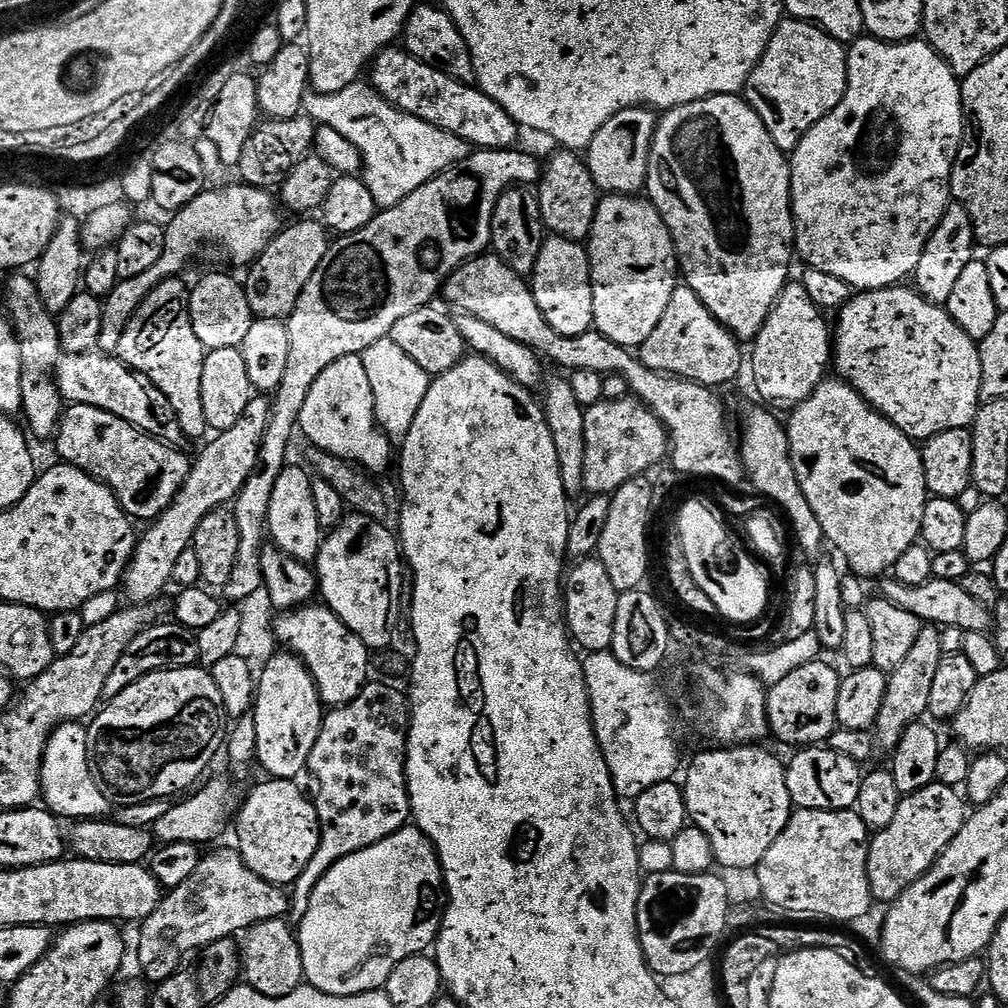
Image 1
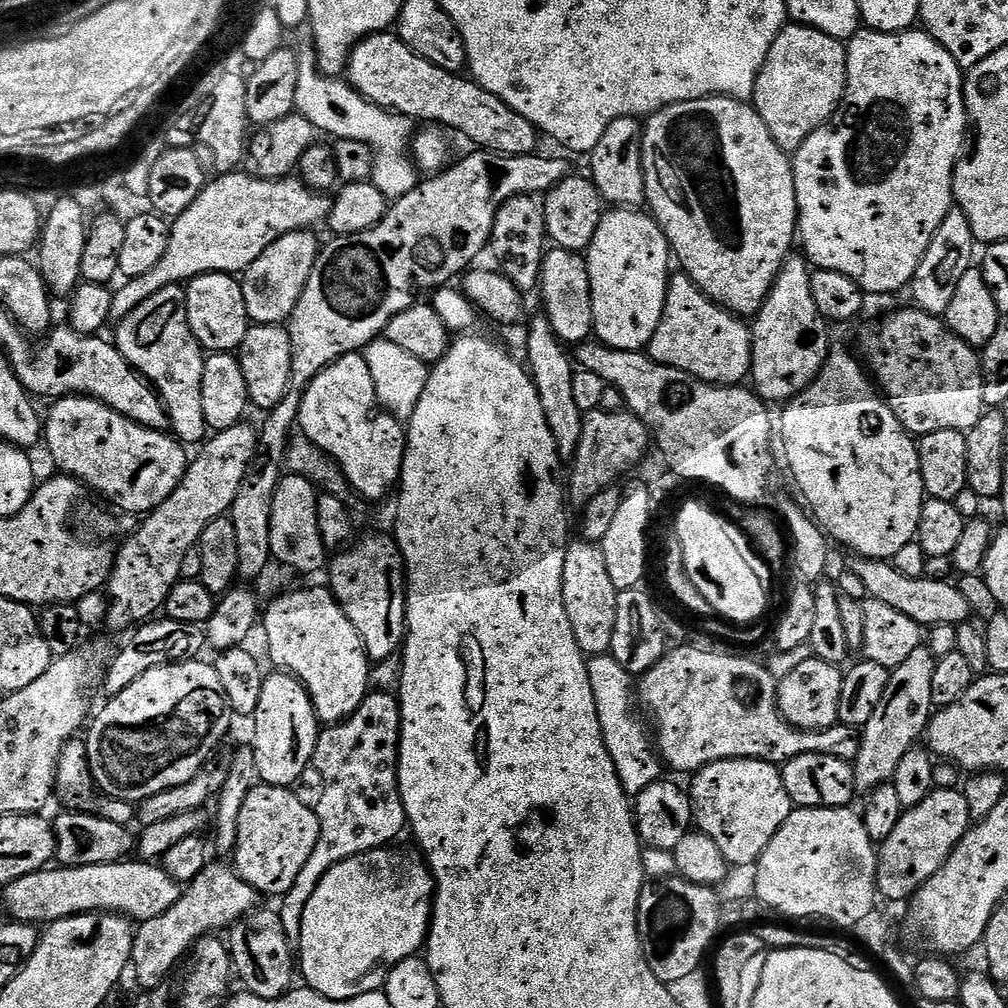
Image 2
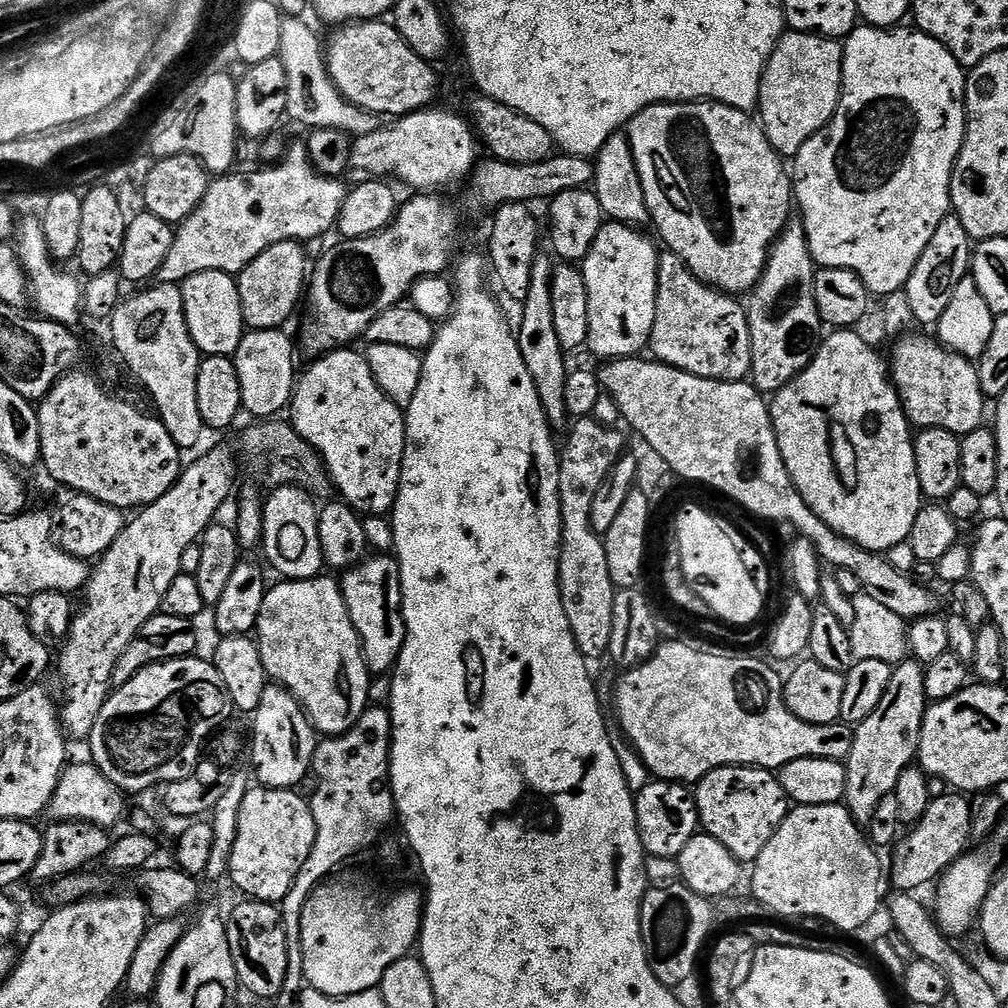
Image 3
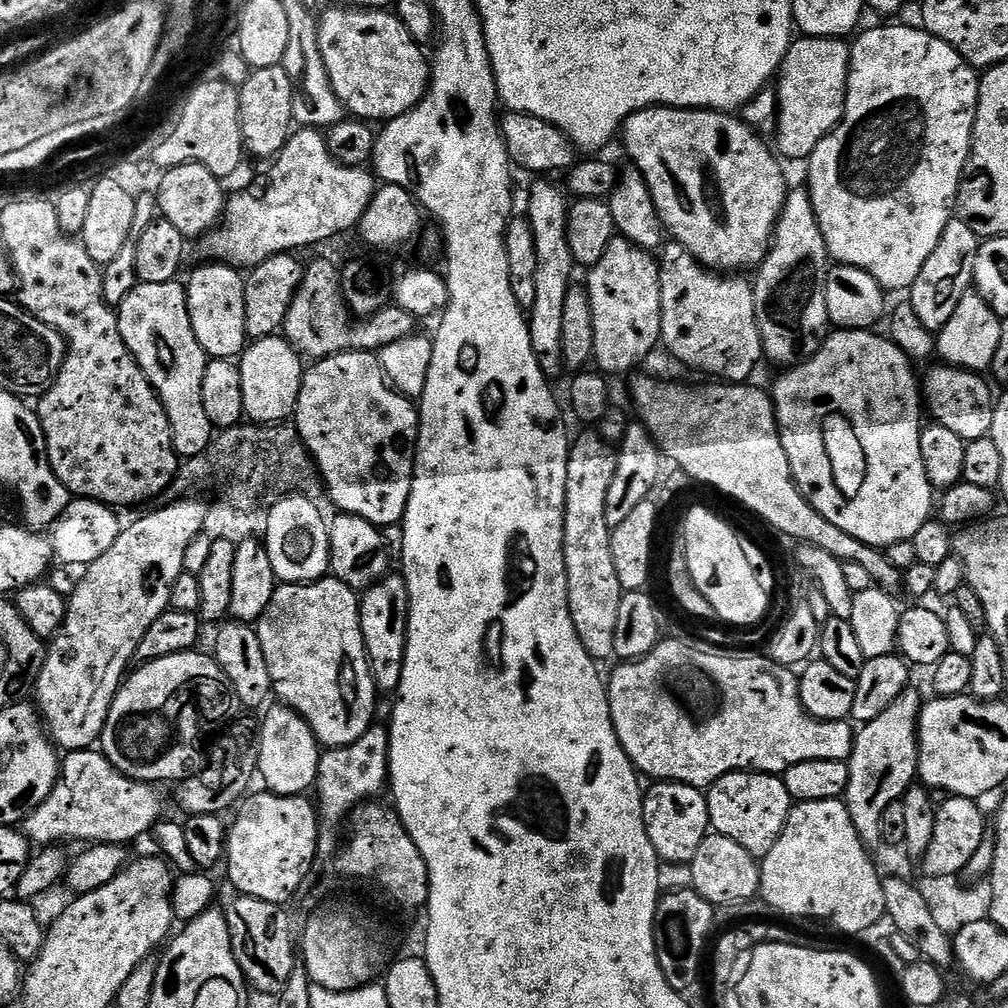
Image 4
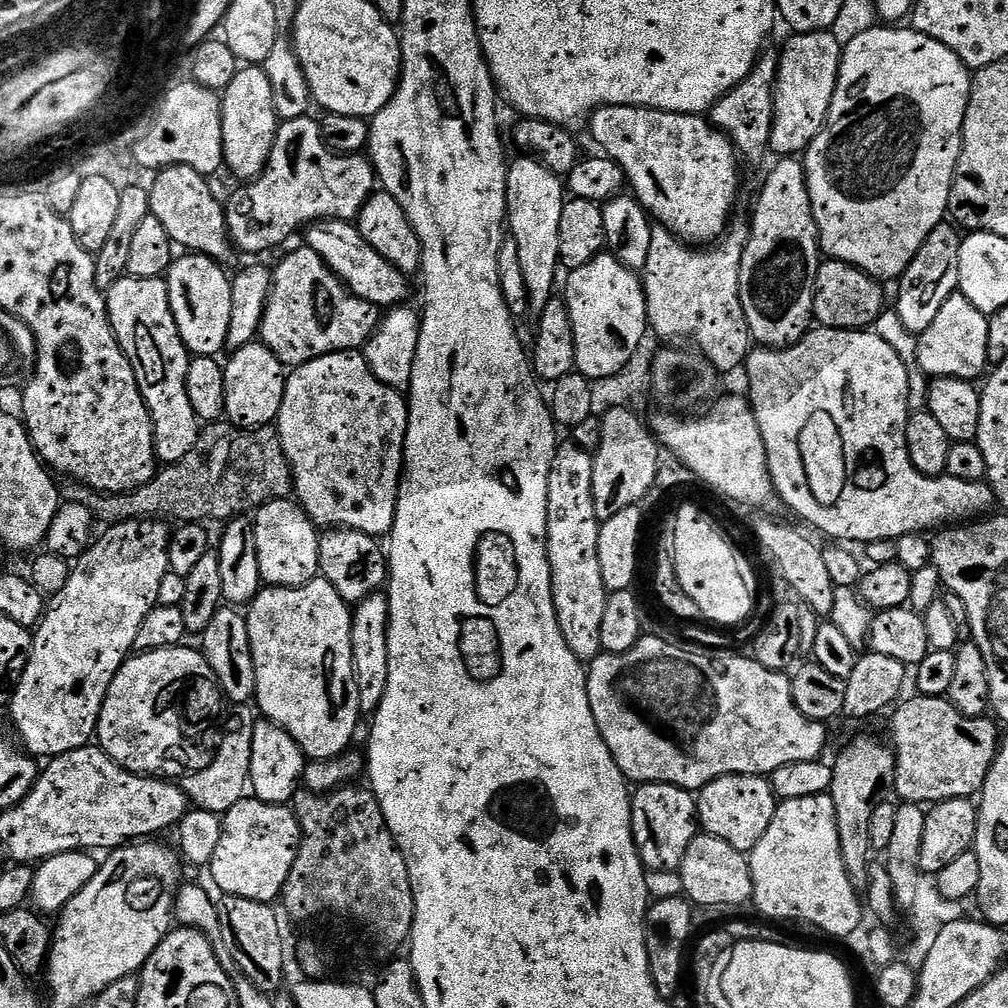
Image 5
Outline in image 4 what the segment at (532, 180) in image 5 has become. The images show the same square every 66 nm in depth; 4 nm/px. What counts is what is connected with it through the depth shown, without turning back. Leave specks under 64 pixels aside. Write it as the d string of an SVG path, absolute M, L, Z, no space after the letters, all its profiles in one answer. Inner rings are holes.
M540 178L528 196L528 224L532 227L530 243L536 255L536 273L534 274L534 302L527 321L527 331L531 340L531 350L536 354L548 352L562 340L562 315L566 303L564 287L568 284L568 239L564 230L569 205L564 204L565 193L547 184Z

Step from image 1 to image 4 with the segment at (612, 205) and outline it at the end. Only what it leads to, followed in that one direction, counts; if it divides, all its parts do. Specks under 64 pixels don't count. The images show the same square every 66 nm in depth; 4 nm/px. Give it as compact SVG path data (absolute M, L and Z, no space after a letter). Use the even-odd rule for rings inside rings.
M613 238L609 241L604 252L600 256L600 260L596 264L591 265L587 269L588 272L588 298L586 297L586 308L590 313L590 321L592 328L592 356L594 357L594 364L596 360L595 367L599 369L601 373L609 374L608 372L624 372L627 368L632 368L636 364L636 359L639 356L644 356L652 348L652 343L657 343L658 337L660 335L660 278L658 275L658 264L655 259L652 260L647 251L637 247L636 244L632 244L623 238Z

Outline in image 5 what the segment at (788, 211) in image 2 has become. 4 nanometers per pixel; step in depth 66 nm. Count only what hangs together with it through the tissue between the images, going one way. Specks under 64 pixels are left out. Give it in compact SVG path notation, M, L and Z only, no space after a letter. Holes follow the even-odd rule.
M609 104L595 113L592 122L592 136L604 147L601 148L603 155L624 167L627 183L633 188L631 191L635 199L650 213L653 221L669 228L675 236L692 246L711 245L729 231L728 219L732 216L732 207L740 192L740 168L736 165L738 149L703 115Z

